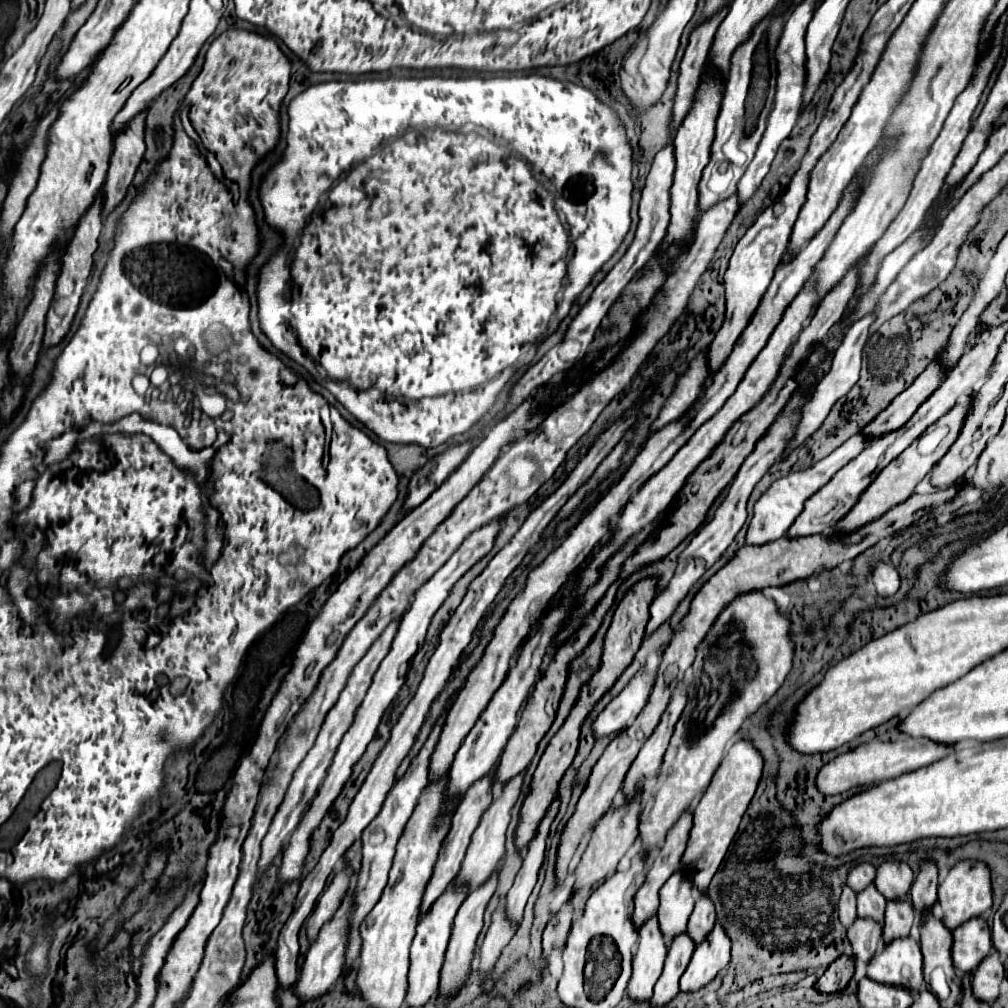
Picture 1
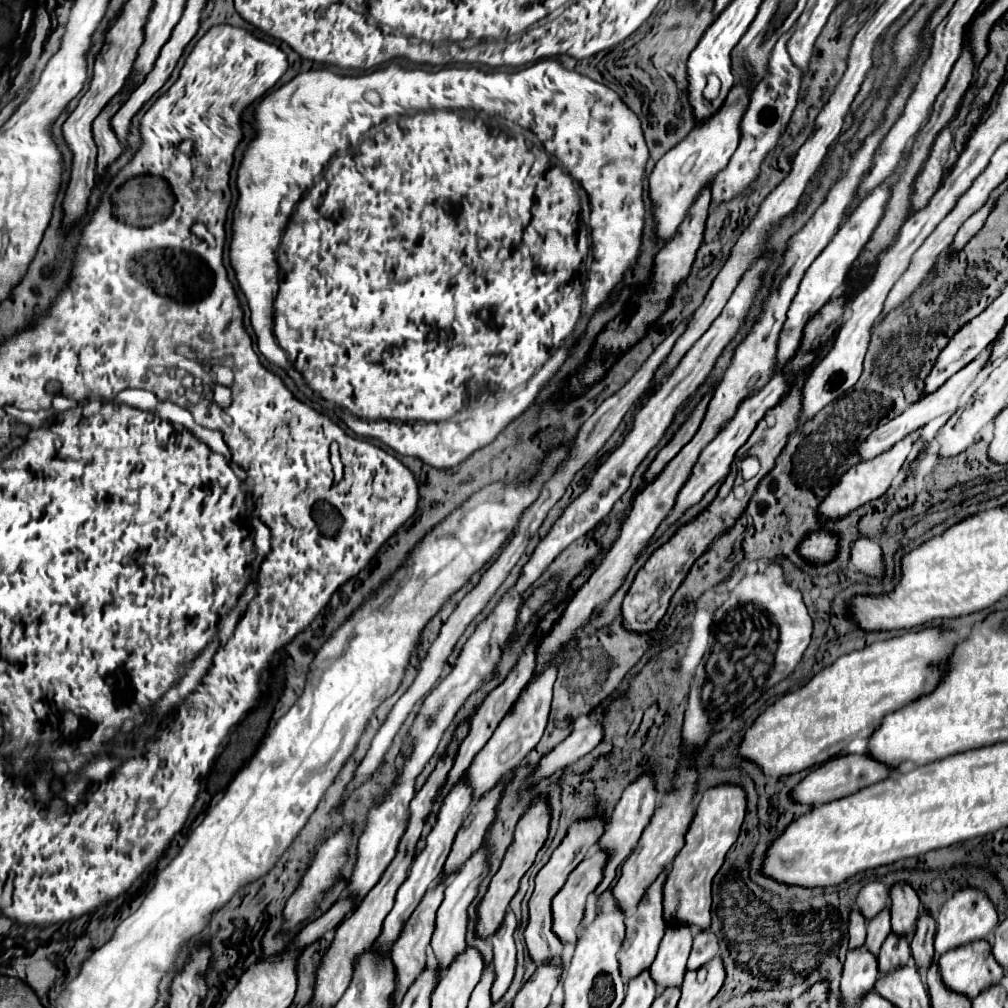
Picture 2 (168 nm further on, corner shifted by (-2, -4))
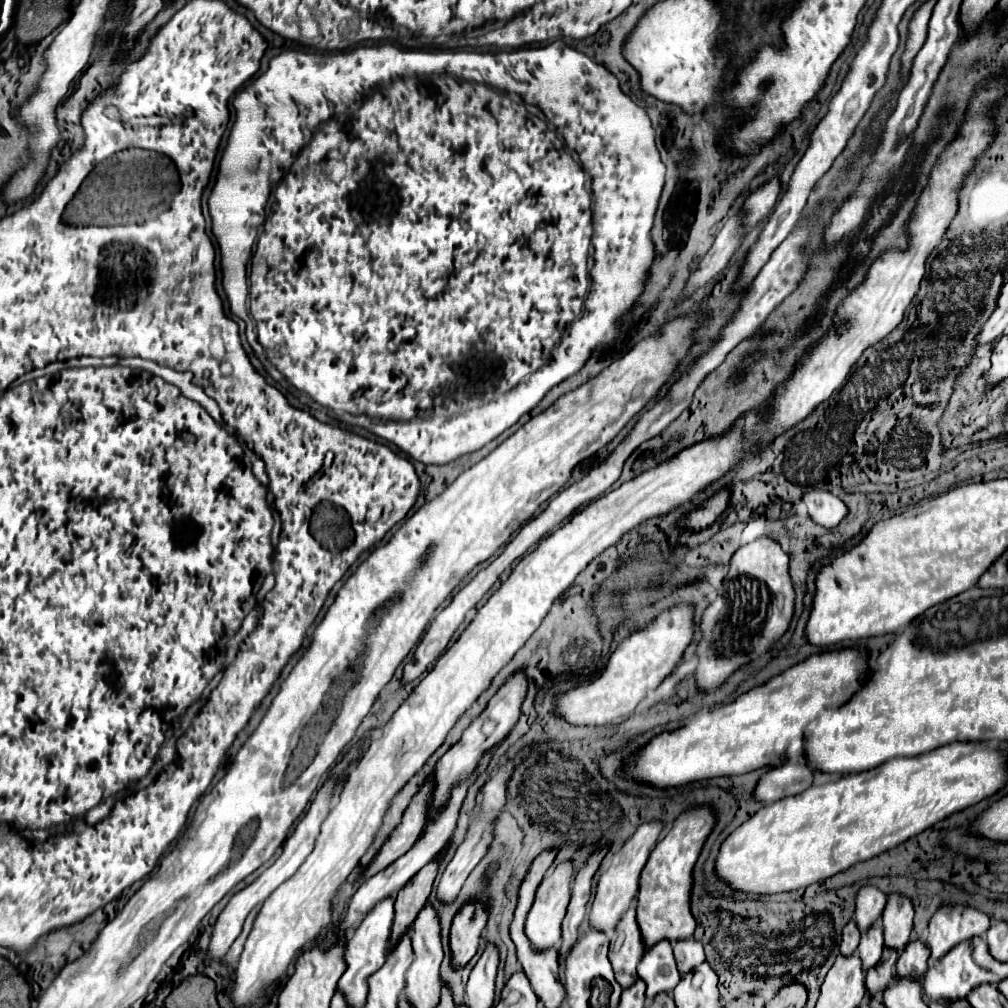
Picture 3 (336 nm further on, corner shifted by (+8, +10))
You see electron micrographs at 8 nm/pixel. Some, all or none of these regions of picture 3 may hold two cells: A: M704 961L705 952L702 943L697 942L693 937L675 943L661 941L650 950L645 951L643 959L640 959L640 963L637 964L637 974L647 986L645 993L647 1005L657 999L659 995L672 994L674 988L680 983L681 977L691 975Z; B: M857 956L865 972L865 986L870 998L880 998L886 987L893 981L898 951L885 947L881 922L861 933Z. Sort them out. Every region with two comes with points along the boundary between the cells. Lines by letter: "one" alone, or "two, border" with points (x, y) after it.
A: two, border (672, 943), (673, 960), (676, 970), (681, 976)
B: two, border (885, 947), (882, 950), (879, 962), (865, 973)

